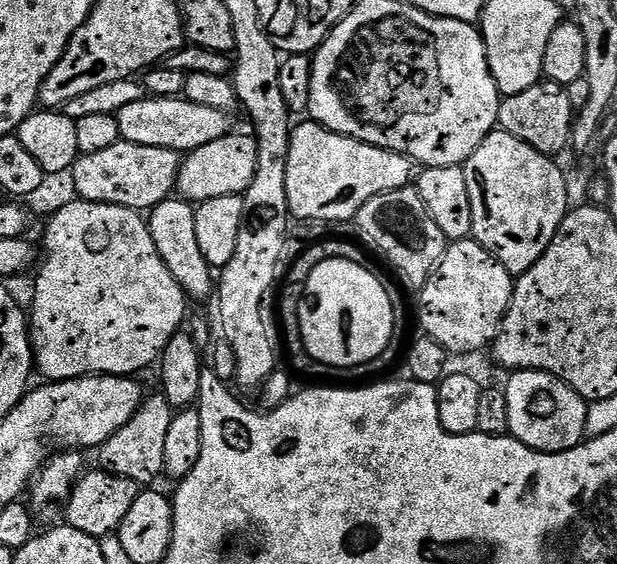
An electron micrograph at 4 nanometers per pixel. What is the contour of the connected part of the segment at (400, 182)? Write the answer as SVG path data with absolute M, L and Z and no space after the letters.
M298 123L291 129L289 138L289 156L286 162L286 198L288 210L293 217L300 220L325 220L328 224L340 224L343 220L355 221L358 210L383 192L409 187L414 180L414 161L400 152L391 152L373 144L356 140L352 136L343 136L331 132L321 124Z

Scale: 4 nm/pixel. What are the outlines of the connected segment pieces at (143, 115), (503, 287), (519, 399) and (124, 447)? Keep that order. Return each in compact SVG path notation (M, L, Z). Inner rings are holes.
M158 96L130 102L130 106L122 106L115 118L121 140L134 142L138 146L168 148L171 152L181 154L189 154L210 142L218 142L218 138L233 131L233 117L221 108L195 104L186 98L174 96Z
M471 238L449 243L432 276L419 289L420 324L449 353L476 352L493 343L512 305L514 277Z
M516 370L511 373L512 376L508 380L508 385L503 385L502 391L506 398L506 410L510 414L510 422L508 423L508 431L514 440L520 440L528 448L532 448L535 452L568 452L572 448L578 447L584 443L586 439L586 418L588 417L589 401L583 400L581 396L575 392L568 383L558 376L551 376L549 372L533 372L531 370Z
M162 394L149 395L126 426L118 430L104 445L104 460L120 476L128 480L137 480L140 486L148 486L151 480L165 475L164 463L166 462L166 434L170 434L170 424L174 415L174 409Z

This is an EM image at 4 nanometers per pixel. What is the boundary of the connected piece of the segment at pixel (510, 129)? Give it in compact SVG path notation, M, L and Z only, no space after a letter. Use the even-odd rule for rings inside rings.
M541 82L522 90L522 94L505 96L500 102L499 127L514 138L526 142L543 156L555 157L572 139L574 110L570 106L568 89L563 84Z

